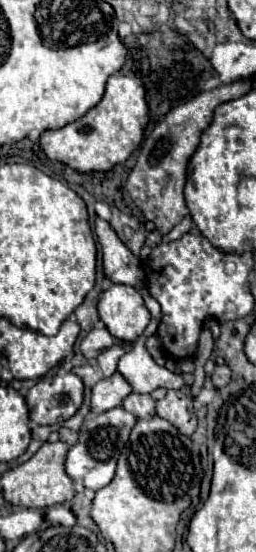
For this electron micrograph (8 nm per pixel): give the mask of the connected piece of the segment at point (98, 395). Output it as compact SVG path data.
M116 371L112 377L102 379L94 389L92 389L92 411L94 413L104 413L108 409L118 407L124 397L132 393L130 383Z

